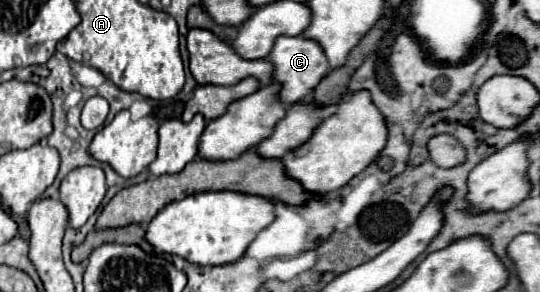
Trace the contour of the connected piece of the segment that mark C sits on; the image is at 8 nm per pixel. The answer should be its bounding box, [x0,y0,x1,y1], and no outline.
[267,36,329,104]

